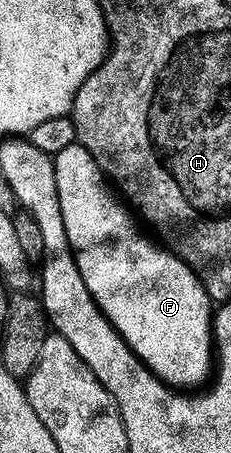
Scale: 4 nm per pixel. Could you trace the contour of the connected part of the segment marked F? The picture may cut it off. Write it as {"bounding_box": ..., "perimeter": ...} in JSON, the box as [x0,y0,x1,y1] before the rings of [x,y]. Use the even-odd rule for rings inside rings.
{"bounding_box":[54,141,214,389],"perimeter":[[[77,141],[66,145],[62,153],[54,156],[54,162],[62,221],[66,225],[68,243],[76,250],[76,264],[80,266],[86,289],[132,352],[153,375],[177,388],[192,389],[188,387],[202,382],[208,370],[214,367],[214,327],[210,322],[210,311],[208,315],[210,295],[201,276],[179,254],[171,255],[136,235],[131,217],[112,200],[104,172],[82,144]],[[112,239],[120,239],[116,247],[112,247]]]}

